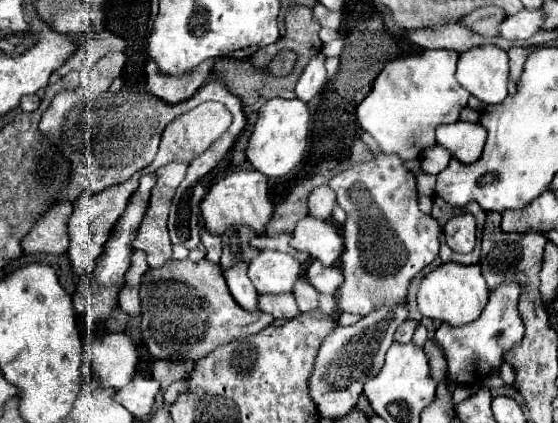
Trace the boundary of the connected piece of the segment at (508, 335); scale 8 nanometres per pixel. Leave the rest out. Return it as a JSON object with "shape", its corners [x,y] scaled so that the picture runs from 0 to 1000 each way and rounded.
{"shape":[[[898,667],[891,681],[880,686],[876,714],[851,761],[830,771],[808,771],[808,766],[787,771],[787,780],[780,785],[780,804],[797,832],[808,898],[823,908],[851,908],[866,898],[880,879],[880,870],[891,875],[898,865],[901,832],[937,799],[941,771],[934,761],[927,728],[930,695],[934,681],[927,676],[927,667]]]}

